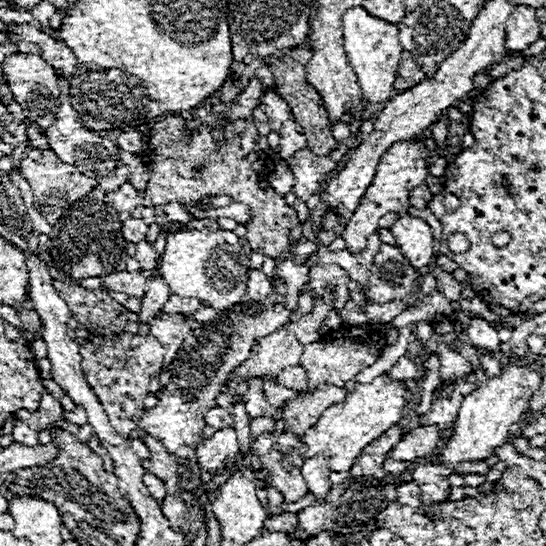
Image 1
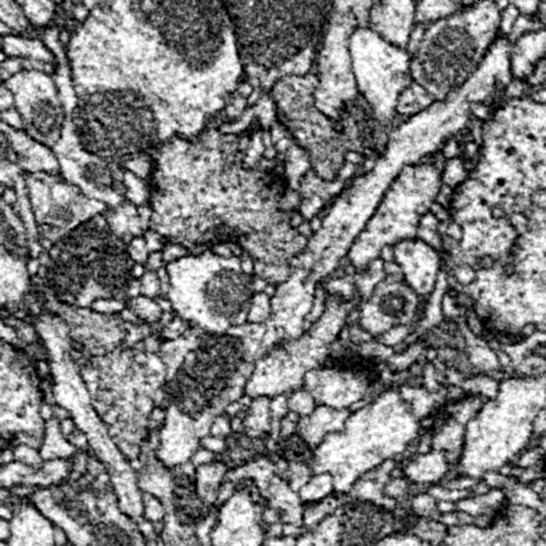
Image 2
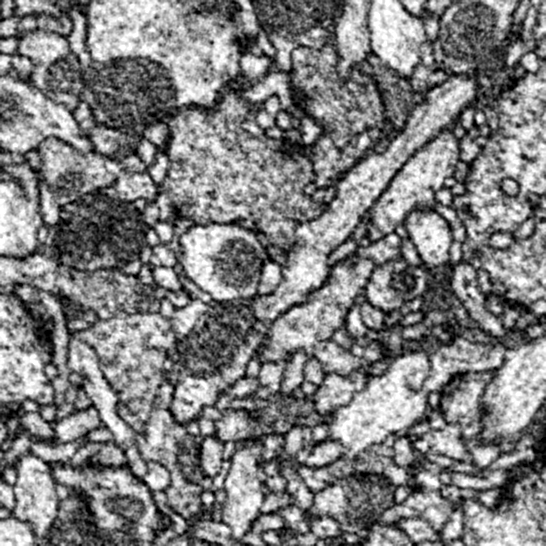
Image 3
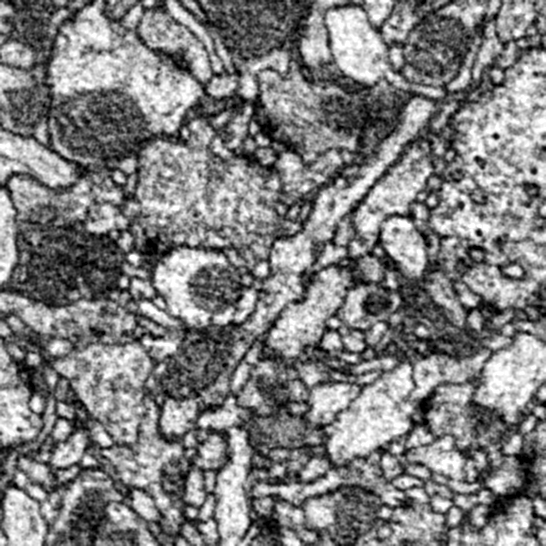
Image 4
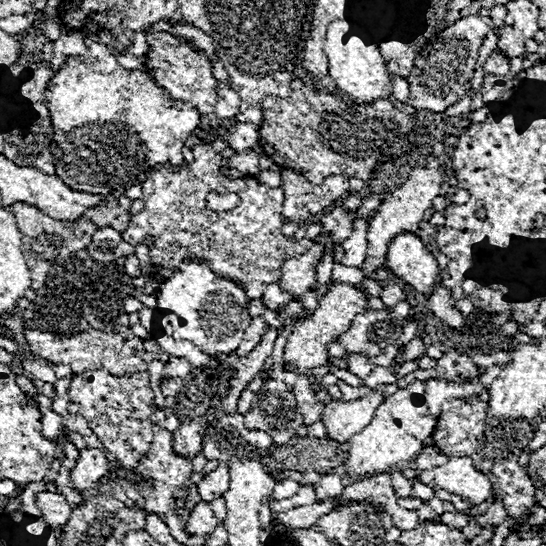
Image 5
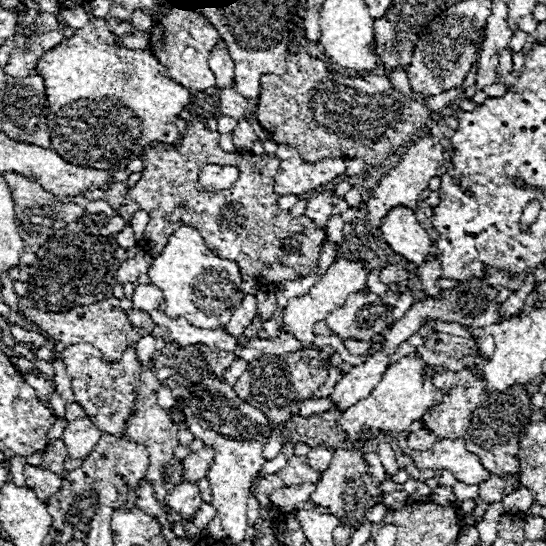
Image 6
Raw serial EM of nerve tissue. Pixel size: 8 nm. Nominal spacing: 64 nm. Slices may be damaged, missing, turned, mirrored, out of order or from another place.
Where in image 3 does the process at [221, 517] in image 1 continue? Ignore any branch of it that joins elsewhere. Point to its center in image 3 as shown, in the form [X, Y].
[244, 492]

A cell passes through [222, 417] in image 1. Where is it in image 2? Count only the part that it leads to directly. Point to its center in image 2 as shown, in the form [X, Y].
[217, 445]

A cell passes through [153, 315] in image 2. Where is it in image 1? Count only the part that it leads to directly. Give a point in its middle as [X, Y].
[133, 284]

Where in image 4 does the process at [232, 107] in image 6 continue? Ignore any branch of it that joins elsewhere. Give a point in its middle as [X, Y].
[237, 128]

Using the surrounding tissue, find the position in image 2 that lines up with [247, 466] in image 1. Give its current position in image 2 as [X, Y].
[246, 489]

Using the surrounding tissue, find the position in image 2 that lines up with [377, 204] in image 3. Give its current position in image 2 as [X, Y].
[363, 232]

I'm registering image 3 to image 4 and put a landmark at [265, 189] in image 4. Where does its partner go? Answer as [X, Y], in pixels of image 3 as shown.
[294, 167]

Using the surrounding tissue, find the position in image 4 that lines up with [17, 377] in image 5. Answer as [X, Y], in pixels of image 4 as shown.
[8, 348]

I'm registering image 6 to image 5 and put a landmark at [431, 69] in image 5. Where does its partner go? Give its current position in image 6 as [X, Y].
[429, 49]

